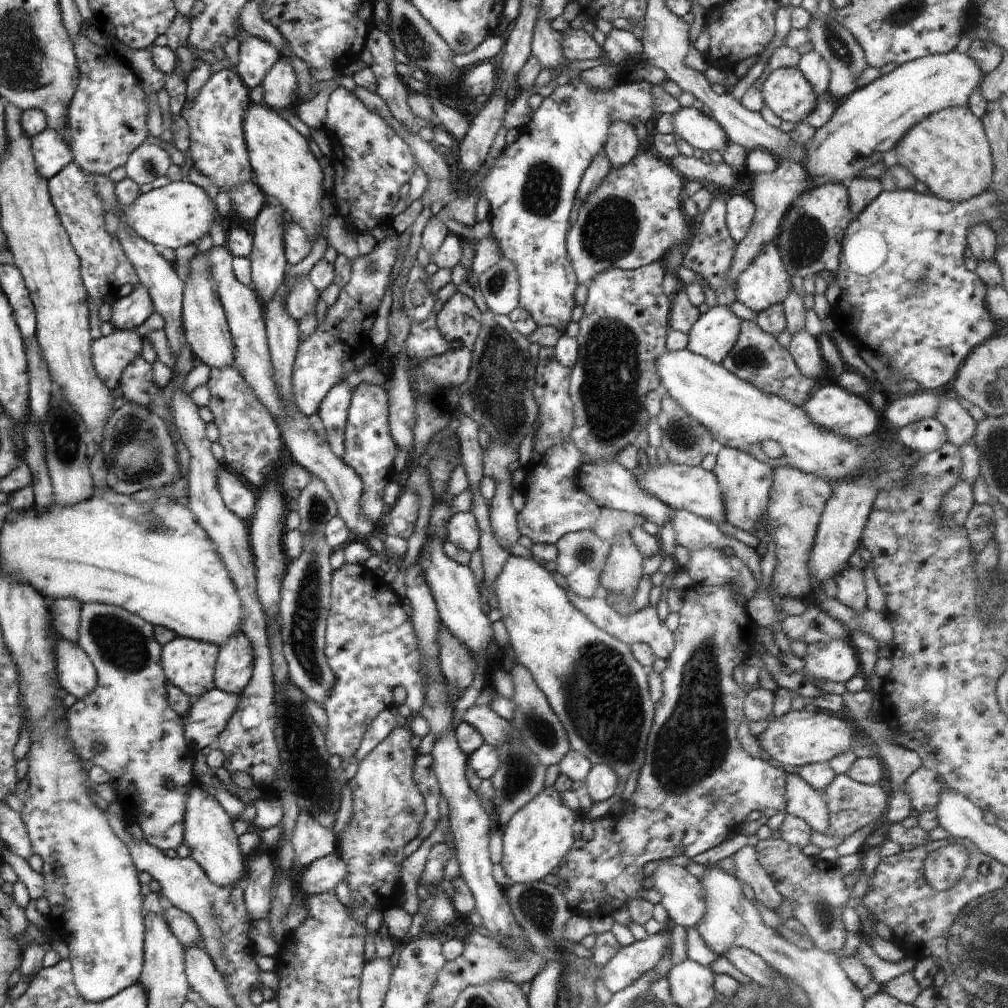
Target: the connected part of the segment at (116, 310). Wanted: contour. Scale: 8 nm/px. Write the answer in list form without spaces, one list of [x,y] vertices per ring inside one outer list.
[[[140,284],[134,292],[125,297],[115,297],[111,304],[110,321],[118,331],[134,331],[155,313],[154,302],[150,300],[149,289]]]

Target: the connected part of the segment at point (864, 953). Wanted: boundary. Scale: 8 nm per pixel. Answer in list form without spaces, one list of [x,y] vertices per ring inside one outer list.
[[[860,936],[861,943],[858,946],[858,954],[860,954],[860,958],[862,958],[862,962],[864,962],[864,966],[866,968],[870,968],[872,972],[870,972],[872,978],[878,982],[878,984],[886,984],[886,982],[890,982],[890,980],[894,980],[894,977],[897,977],[901,974],[906,974],[907,972],[911,972],[914,970],[915,958],[911,958],[907,956],[900,960],[897,963],[889,963],[885,960],[882,960],[872,948],[872,945],[867,941],[867,938]]]

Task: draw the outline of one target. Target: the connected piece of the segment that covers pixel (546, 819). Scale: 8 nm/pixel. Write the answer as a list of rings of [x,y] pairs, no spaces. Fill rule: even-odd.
[[[553,787],[540,791],[501,828],[503,843],[500,864],[512,885],[542,881],[544,876],[558,869],[564,855],[574,844],[573,825],[576,813],[565,805],[561,795]]]

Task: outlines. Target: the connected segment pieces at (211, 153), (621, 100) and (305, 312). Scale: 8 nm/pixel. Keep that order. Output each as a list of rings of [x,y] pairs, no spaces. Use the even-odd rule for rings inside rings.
[[[233,68],[223,69],[210,75],[192,103],[184,103],[180,114],[188,124],[190,150],[187,156],[192,158],[194,168],[210,178],[218,190],[228,192],[233,212],[240,218],[256,220],[268,200],[255,182],[242,128],[246,111],[252,103],[249,92]]]
[[[580,77],[558,86],[533,112],[518,140],[506,144],[488,174],[478,182],[479,198],[486,198],[491,206],[493,238],[498,240],[503,257],[512,260],[518,272],[519,306],[532,316],[537,326],[554,326],[556,330],[564,332],[571,322],[570,316],[576,306],[574,290],[579,284],[570,264],[566,237],[581,178],[596,154],[604,150],[612,122],[628,122],[636,127],[636,124],[646,124],[658,116],[654,110],[656,99],[652,86],[646,81],[630,80],[617,81],[609,90],[600,90],[601,87],[597,90],[580,80]]]
[[[308,274],[291,284],[286,280],[287,287],[289,287],[289,293],[285,298],[286,310],[294,320],[298,320],[300,323],[302,318],[306,318],[316,311],[319,293],[314,288],[312,280],[308,278]]]

